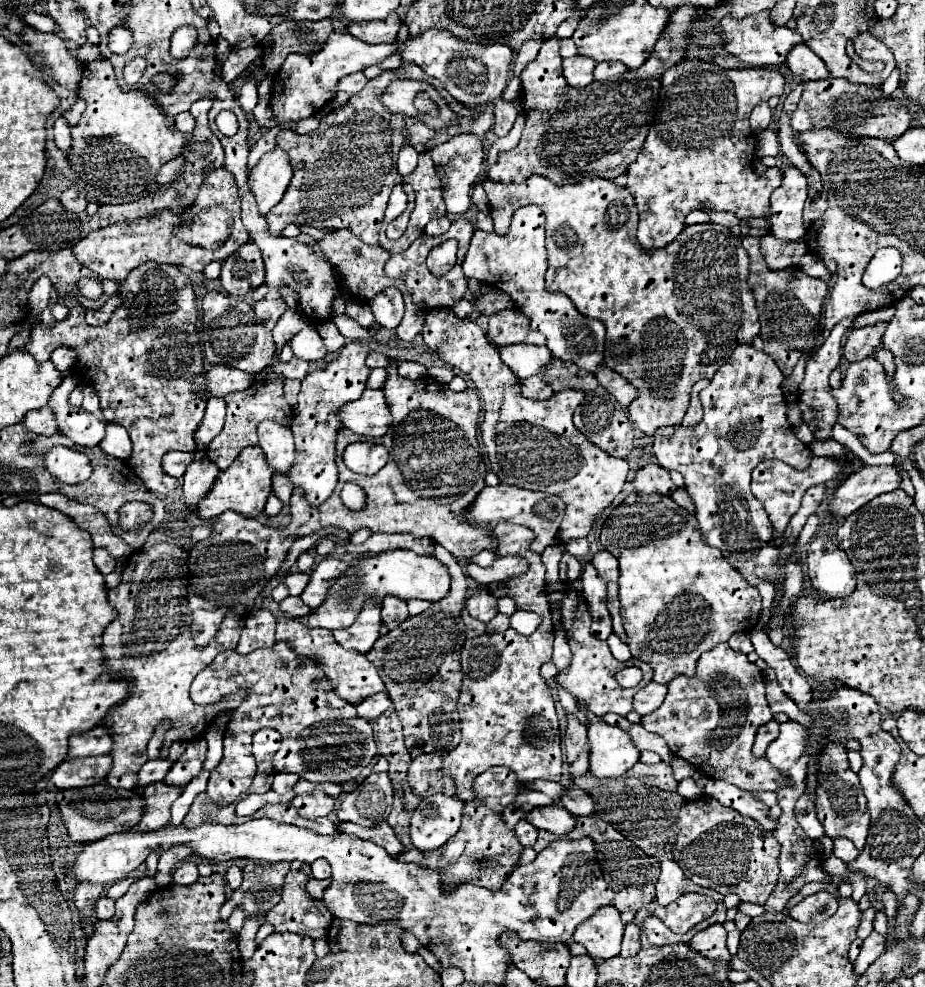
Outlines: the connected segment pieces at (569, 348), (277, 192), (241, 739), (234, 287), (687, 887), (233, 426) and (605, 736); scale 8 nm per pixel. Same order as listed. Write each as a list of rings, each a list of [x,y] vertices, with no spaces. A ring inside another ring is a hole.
[[[538,205],[520,207],[512,217],[512,225],[506,235],[476,229],[462,267],[466,277],[474,277],[498,291],[508,293],[514,305],[530,319],[530,329],[546,335],[546,347],[554,357],[566,359],[590,373],[602,363],[606,335],[604,323],[580,315],[564,293],[546,291],[544,273],[548,263],[544,247],[544,215]]]
[[[282,149],[266,153],[258,161],[258,165],[250,171],[248,183],[252,187],[252,195],[256,197],[258,211],[262,215],[266,215],[274,205],[278,205],[290,179],[292,179],[292,167],[288,155]]]
[[[276,643],[270,649],[256,649],[248,655],[222,651],[222,655],[216,655],[214,663],[196,675],[190,697],[198,705],[208,705],[238,689],[246,691],[246,699],[234,709],[226,725],[224,757],[210,773],[206,787],[206,793],[218,805],[236,803],[238,797],[248,791],[256,772],[250,737],[262,727],[272,727],[282,735],[282,747],[274,757],[274,769],[294,773],[314,783],[346,783],[358,777],[376,755],[370,723],[366,727],[364,721],[356,717],[356,707],[334,693],[318,665],[312,659],[298,657],[288,643]]]
[[[256,243],[242,245],[224,261],[220,281],[224,291],[232,295],[246,295],[264,283],[264,263]]]
[[[664,857],[660,861],[660,879],[656,883],[656,901],[660,905],[668,905],[672,901],[676,901],[682,893],[688,893],[688,891],[694,891],[694,893],[702,893],[702,895],[710,895],[714,897],[714,901],[718,903],[718,909],[714,911],[714,923],[724,923],[726,921],[726,907],[722,905],[722,895],[712,891],[712,889],[704,889],[704,887],[698,887],[696,883],[690,883],[690,879],[686,879],[684,871],[678,867],[678,863],[674,863],[674,859],[668,859]]]
[[[272,379],[272,381],[254,381],[246,391],[234,391],[230,395],[224,397],[226,401],[226,423],[224,429],[210,441],[206,455],[212,463],[218,465],[220,471],[226,471],[230,467],[230,463],[236,459],[236,455],[248,447],[248,445],[256,445],[258,443],[258,435],[256,435],[256,427],[260,421],[264,419],[272,419],[280,425],[290,427],[292,423],[292,407],[286,403],[284,393],[282,393],[282,379]]]
[[[582,705],[580,709],[582,709],[582,711],[588,715],[588,719],[590,719],[590,723],[588,723],[590,773],[592,773],[594,777],[600,777],[600,779],[604,779],[604,777],[620,777],[624,771],[628,771],[630,767],[634,767],[634,763],[638,761],[640,751],[632,745],[628,733],[624,733],[620,727],[614,727],[614,725],[604,723],[602,717],[592,715],[584,705]]]

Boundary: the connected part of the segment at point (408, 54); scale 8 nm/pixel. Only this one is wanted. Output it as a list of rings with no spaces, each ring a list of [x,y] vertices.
[[[430,29],[430,31],[422,33],[420,37],[414,37],[414,39],[406,41],[406,45],[402,47],[402,59],[410,61],[410,63],[416,63],[428,75],[440,79],[442,85],[450,91],[450,95],[456,101],[466,103],[468,107],[474,107],[474,105],[480,105],[480,103],[496,103],[498,109],[502,109],[500,105],[506,103],[508,111],[496,111],[494,133],[498,137],[502,137],[512,129],[518,111],[510,101],[502,99],[502,91],[508,85],[510,65],[512,65],[512,59],[514,59],[514,53],[508,45],[502,45],[502,43],[478,45],[478,43],[470,43],[470,41],[460,41],[458,37],[454,37],[448,31]]]

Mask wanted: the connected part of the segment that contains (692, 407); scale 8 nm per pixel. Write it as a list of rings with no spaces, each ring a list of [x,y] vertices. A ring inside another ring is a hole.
[[[700,379],[700,381],[698,381],[694,387],[692,387],[690,405],[688,405],[688,411],[686,411],[686,415],[684,415],[682,425],[690,427],[690,425],[700,423],[700,419],[702,419],[702,405],[700,405],[700,397],[698,397],[698,393],[700,393],[700,389],[704,389],[708,383],[710,383],[708,379]]]

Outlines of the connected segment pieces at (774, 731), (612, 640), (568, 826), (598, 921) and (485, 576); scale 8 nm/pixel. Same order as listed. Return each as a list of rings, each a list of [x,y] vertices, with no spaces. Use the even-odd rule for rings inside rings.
[[[772,719],[768,723],[764,723],[764,727],[758,727],[758,735],[756,735],[756,741],[754,741],[754,755],[756,757],[764,757],[764,751],[768,747],[770,741],[774,741],[778,737],[778,723]]]
[[[612,633],[606,643],[608,643],[608,647],[610,647],[610,651],[612,651],[612,655],[614,655],[616,659],[628,661],[628,659],[632,657],[632,655],[630,655],[630,649],[628,649],[628,643],[624,643],[616,633]]]
[[[548,805],[548,807],[536,807],[532,809],[526,819],[536,827],[536,829],[546,829],[550,833],[556,835],[566,835],[574,829],[576,825],[576,817],[570,815],[570,811],[566,811],[560,805]]]
[[[606,905],[600,907],[590,919],[582,921],[572,939],[582,943],[592,957],[610,959],[620,955],[622,935],[624,925],[620,923],[620,911],[612,905]]]
[[[508,555],[508,557],[502,557],[502,559],[496,559],[492,567],[476,567],[474,563],[466,563],[466,571],[468,571],[468,577],[472,577],[476,583],[480,585],[490,585],[494,581],[502,581],[510,575],[518,575],[518,573],[524,573],[528,569],[528,563],[518,557],[518,555]]]

